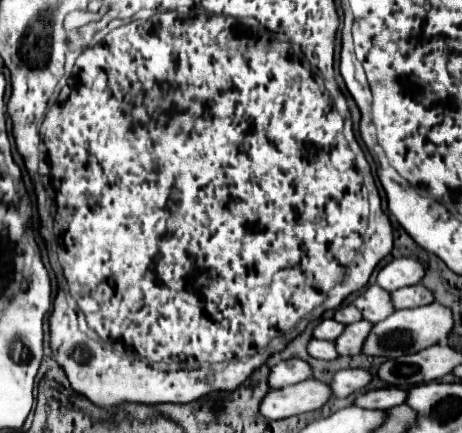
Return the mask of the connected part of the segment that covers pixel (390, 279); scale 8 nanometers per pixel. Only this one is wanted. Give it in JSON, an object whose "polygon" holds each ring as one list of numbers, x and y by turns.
{"polygon":[[396,258,388,262,376,276,376,284,388,292,394,292,404,286,414,286,422,280,424,268,414,258]]}

